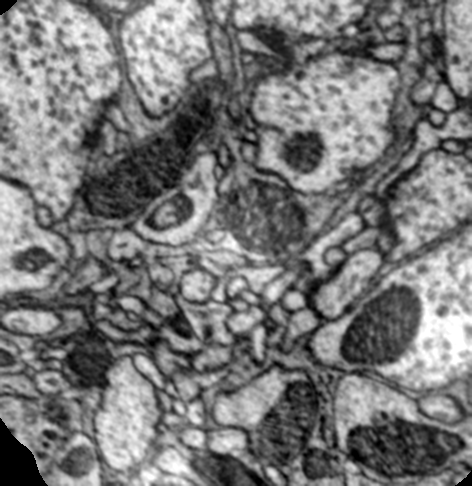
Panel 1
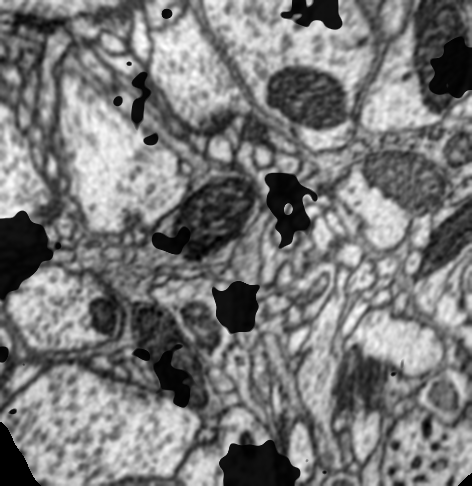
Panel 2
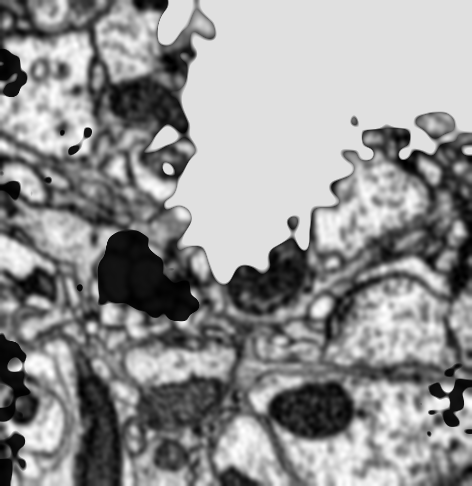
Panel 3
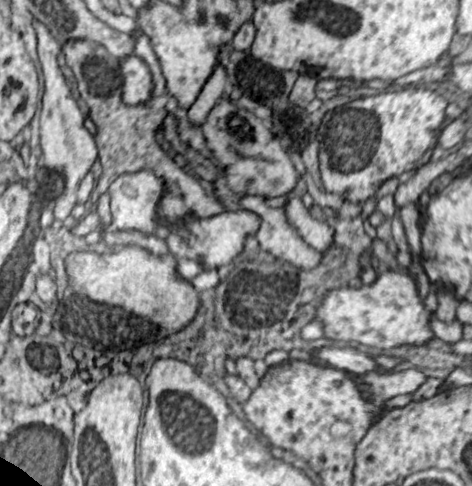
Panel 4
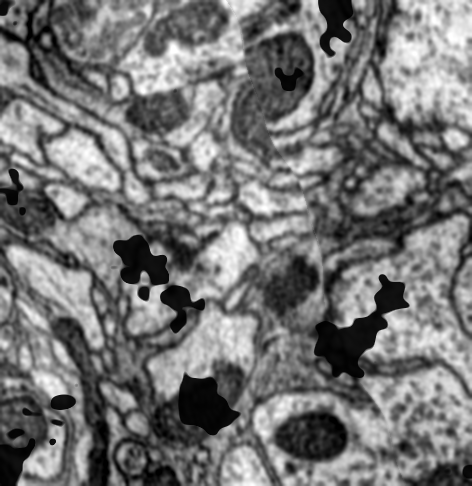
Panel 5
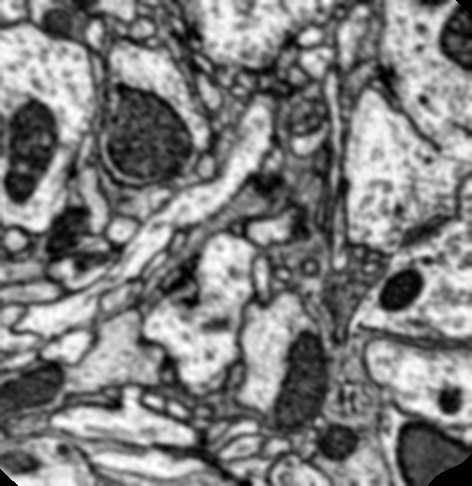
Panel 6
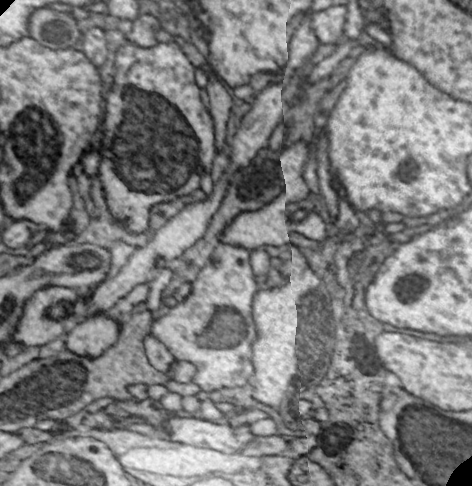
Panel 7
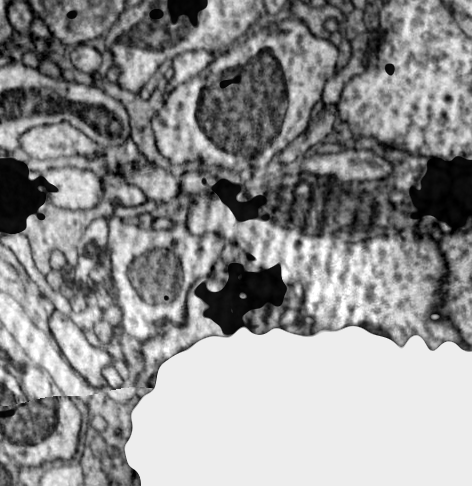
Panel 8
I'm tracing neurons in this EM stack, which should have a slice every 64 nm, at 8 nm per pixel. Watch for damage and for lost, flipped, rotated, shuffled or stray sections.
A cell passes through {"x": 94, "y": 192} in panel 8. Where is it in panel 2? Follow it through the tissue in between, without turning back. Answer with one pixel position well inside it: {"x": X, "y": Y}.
{"x": 299, "y": 455}

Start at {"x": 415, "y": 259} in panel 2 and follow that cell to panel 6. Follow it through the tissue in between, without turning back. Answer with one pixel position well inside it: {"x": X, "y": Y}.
{"x": 244, "y": 447}

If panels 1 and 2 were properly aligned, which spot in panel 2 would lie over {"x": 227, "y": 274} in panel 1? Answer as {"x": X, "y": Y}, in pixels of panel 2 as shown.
{"x": 266, "y": 248}

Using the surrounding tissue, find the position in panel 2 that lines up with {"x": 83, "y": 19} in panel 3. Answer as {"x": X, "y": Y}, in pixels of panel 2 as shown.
{"x": 175, "y": 484}

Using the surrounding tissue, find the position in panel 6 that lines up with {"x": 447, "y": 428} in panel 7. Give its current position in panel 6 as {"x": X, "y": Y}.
{"x": 445, "y": 441}

